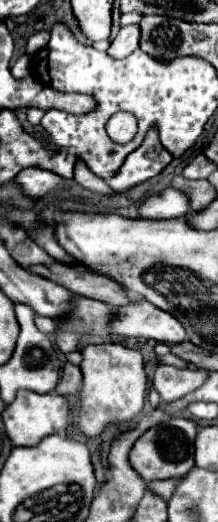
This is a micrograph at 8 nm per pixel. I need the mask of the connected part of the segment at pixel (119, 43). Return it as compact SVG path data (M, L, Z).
M126 25L120 29L118 37L112 41L108 53L110 57L126 57L140 47L140 25Z

